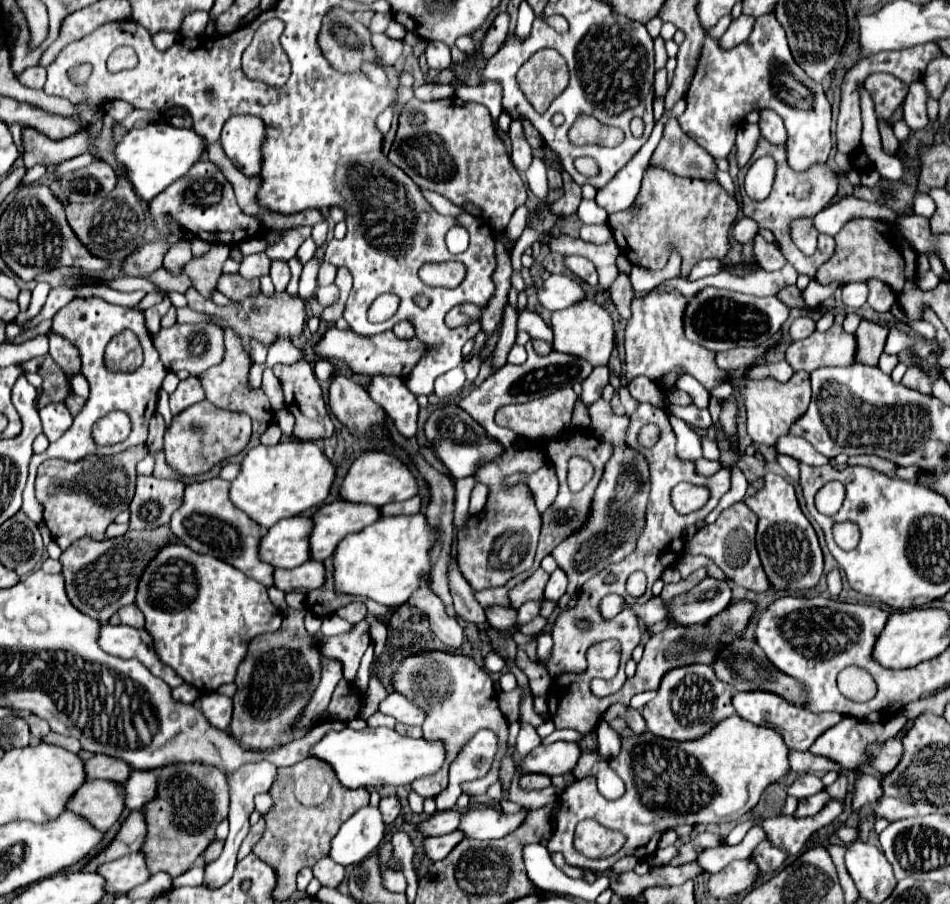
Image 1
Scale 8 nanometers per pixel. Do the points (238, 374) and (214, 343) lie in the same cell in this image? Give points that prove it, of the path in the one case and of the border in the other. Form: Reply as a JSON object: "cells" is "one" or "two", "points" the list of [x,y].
{"cells":"two","points":[[198,377],[202,372],[208,371],[208,368],[216,367],[223,360],[225,354],[225,329]]}

